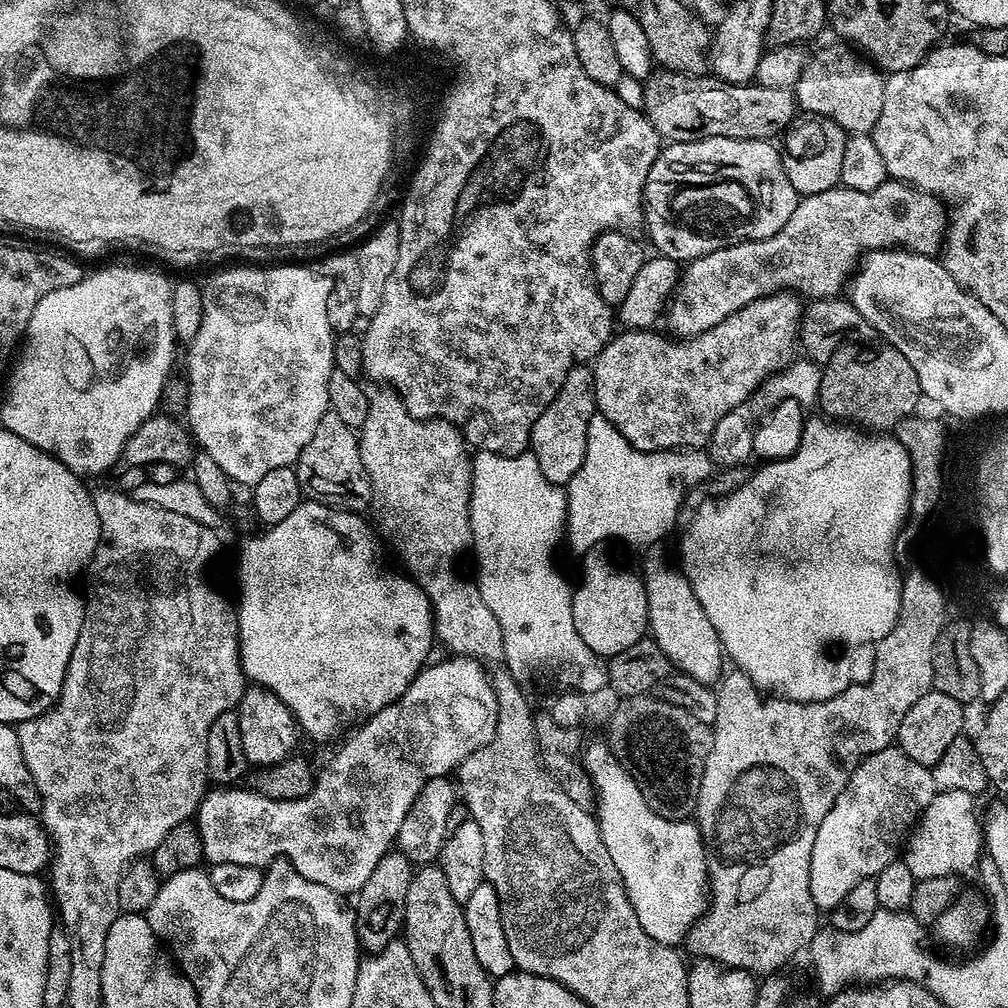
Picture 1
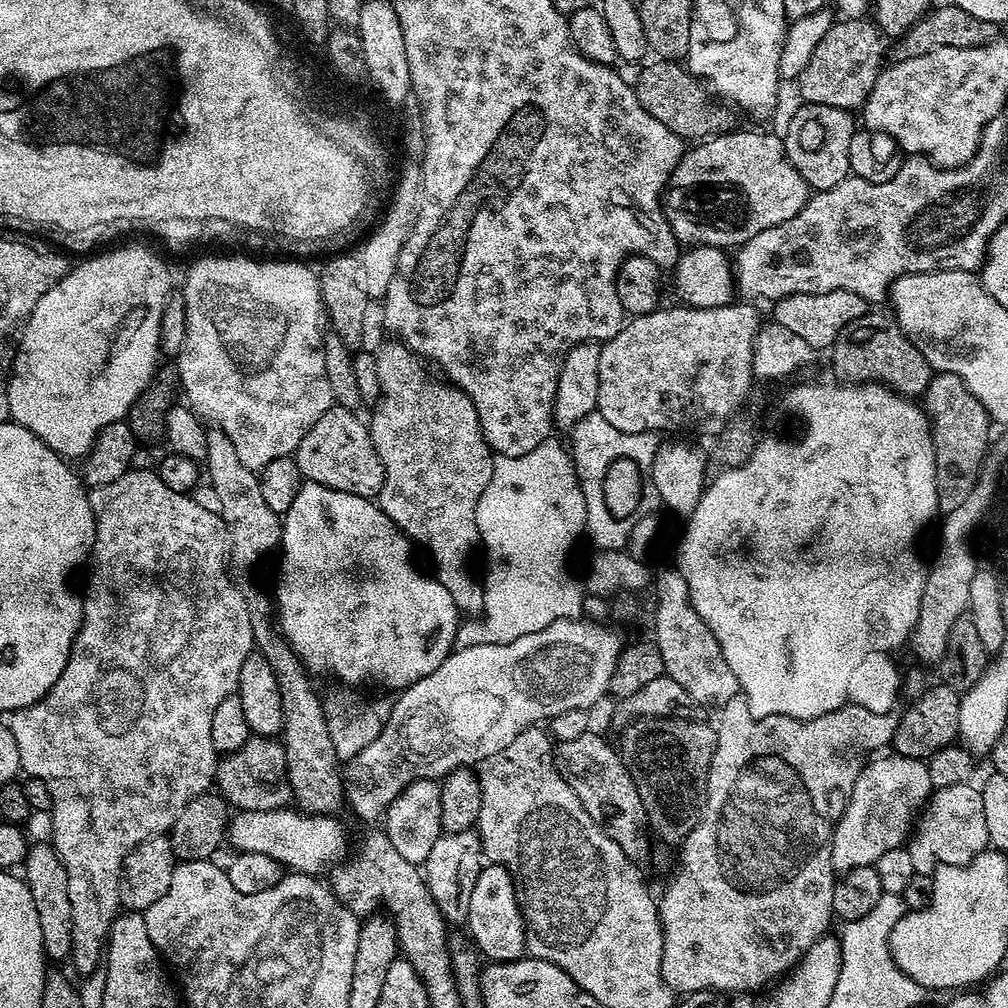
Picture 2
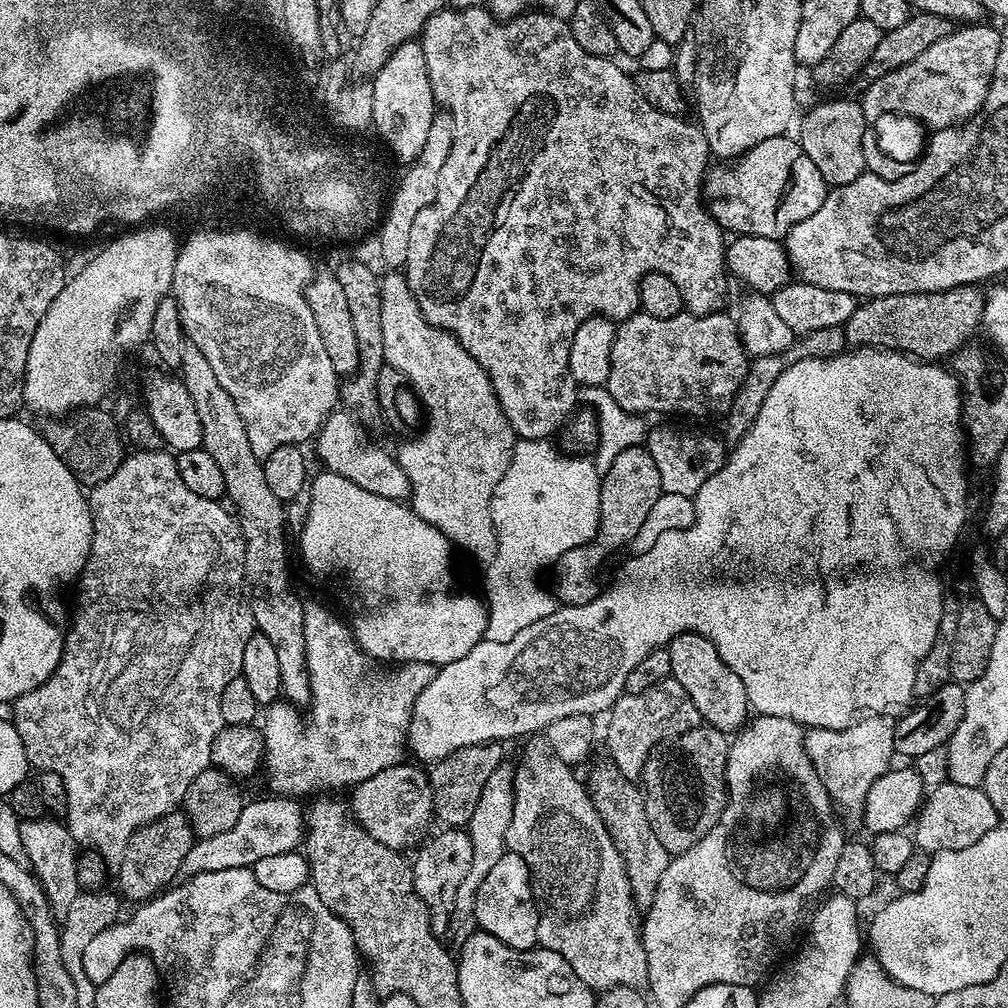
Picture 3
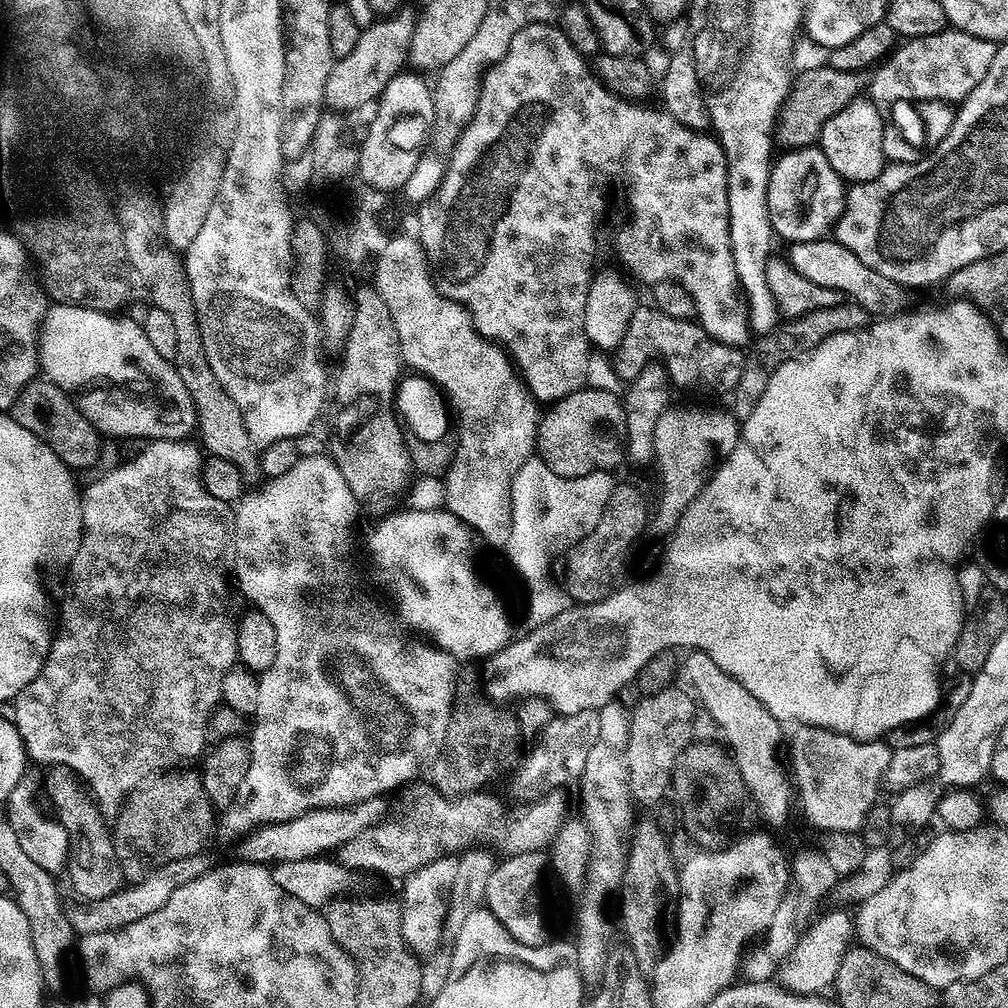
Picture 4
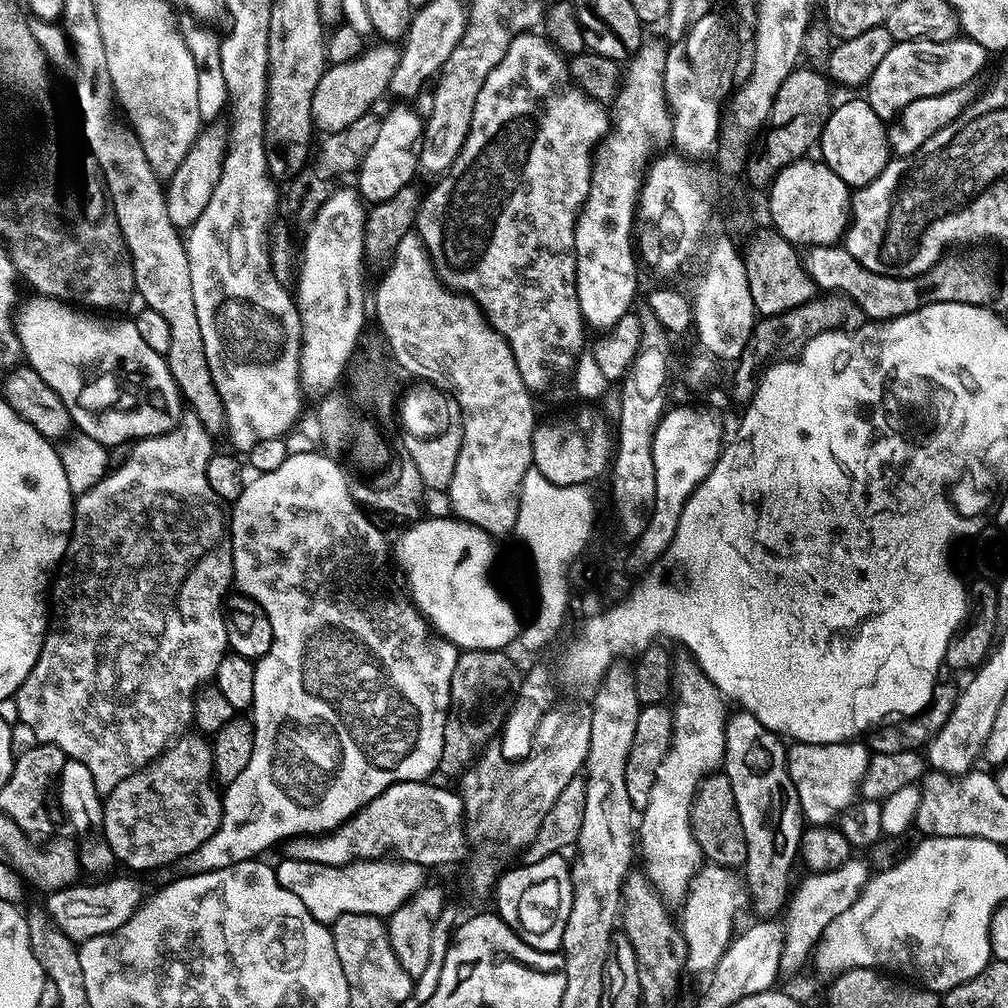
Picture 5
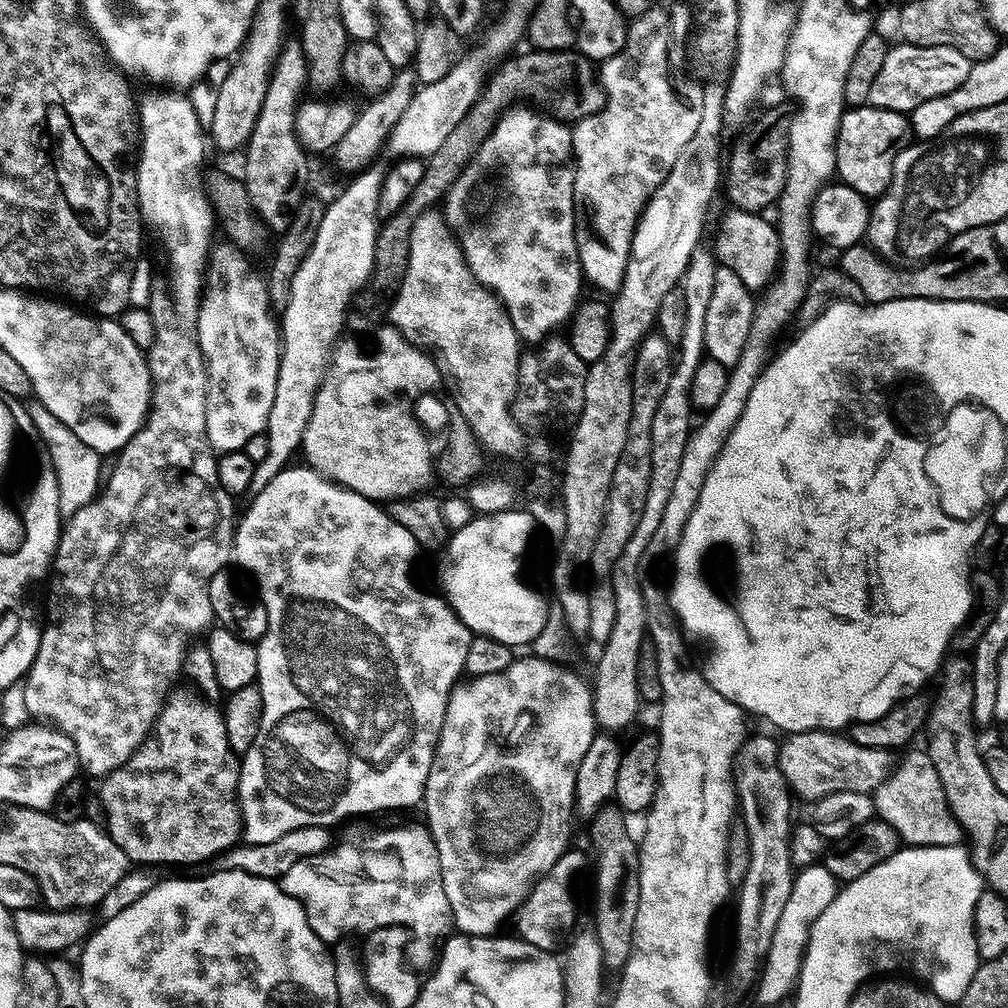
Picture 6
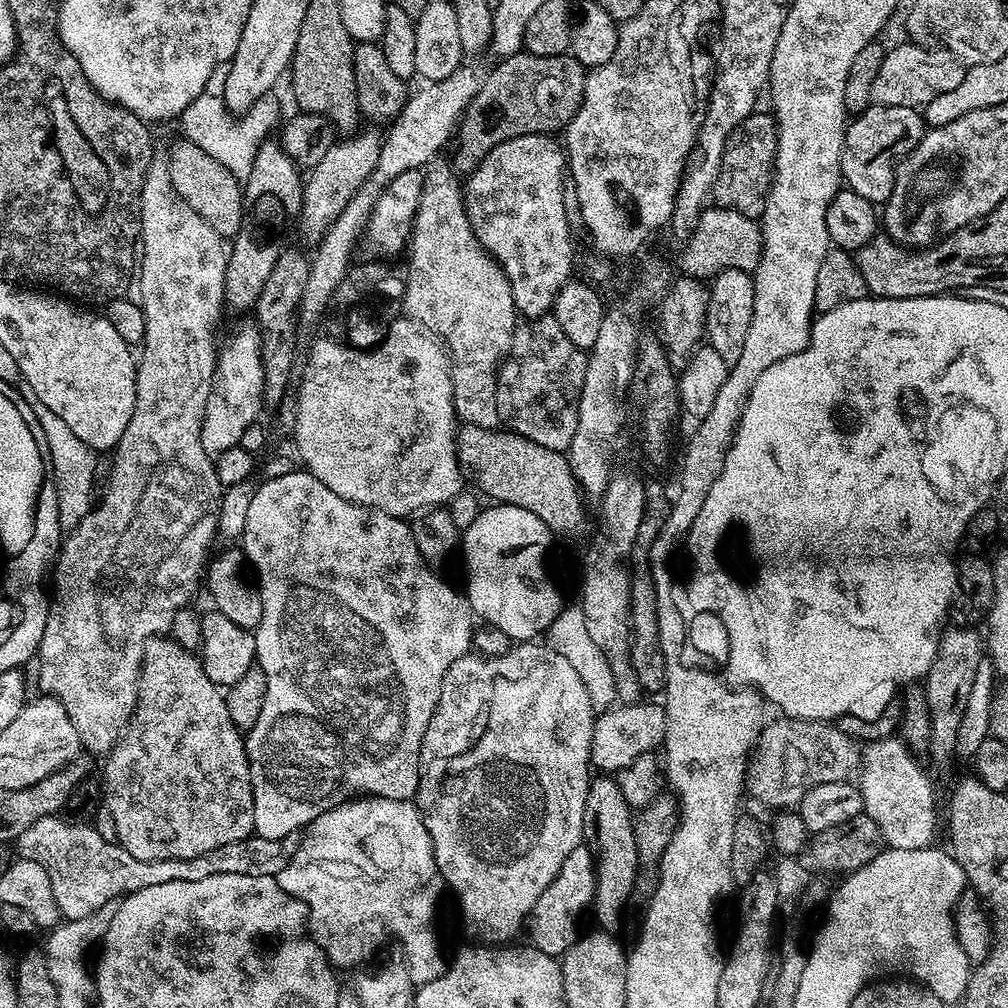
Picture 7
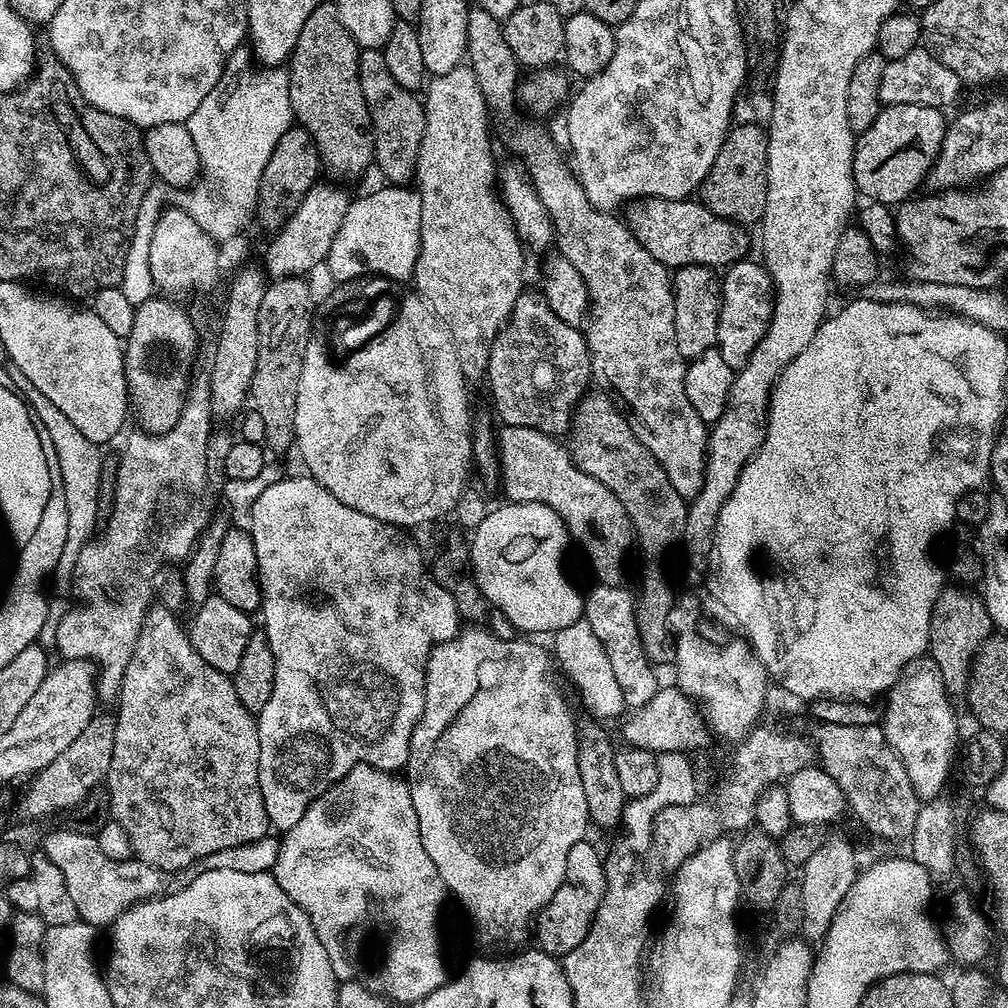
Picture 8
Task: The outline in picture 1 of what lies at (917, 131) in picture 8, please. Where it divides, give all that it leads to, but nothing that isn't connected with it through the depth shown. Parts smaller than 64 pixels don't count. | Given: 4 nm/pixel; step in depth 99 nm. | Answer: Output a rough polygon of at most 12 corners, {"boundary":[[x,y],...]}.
{"boundary":[[800,114],[782,136],[786,178],[801,197],[841,183],[849,133]]}

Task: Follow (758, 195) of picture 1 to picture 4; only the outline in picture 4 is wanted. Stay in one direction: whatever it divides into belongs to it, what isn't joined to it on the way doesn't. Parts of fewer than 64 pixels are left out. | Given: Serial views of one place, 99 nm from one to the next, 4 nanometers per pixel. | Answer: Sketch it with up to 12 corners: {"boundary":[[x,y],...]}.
{"boundary":[[819,147],[784,150],[768,173],[768,218],[787,242],[819,240],[845,181]]}

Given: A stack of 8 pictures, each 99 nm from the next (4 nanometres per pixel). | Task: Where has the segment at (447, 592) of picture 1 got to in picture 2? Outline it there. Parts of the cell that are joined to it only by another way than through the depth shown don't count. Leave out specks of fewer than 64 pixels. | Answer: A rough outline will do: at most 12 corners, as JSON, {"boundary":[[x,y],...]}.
{"boundary":[[407,344],[376,352],[378,503],[461,613],[494,453]]}

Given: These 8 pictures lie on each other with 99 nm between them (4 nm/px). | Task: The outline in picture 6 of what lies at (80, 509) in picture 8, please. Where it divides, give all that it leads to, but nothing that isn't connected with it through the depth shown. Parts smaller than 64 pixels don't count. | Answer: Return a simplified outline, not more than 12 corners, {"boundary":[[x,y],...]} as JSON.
{"boundary":[[40,400],[26,407],[56,475],[60,515],[101,487],[101,453]]}

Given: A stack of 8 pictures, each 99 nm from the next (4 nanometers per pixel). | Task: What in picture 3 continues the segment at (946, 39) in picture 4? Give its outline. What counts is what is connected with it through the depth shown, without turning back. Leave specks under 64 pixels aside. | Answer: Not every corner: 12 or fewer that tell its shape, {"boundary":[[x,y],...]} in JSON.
{"boundary":[[1000,28],[953,30],[863,89],[865,121],[975,116]]}

